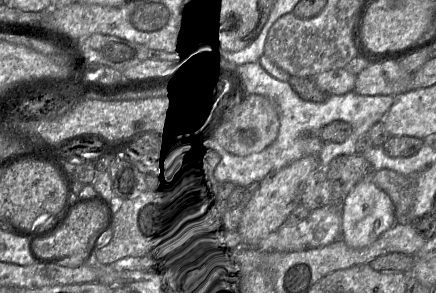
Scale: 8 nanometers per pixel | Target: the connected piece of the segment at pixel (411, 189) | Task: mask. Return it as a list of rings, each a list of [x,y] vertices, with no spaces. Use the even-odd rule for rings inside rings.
[[[392,170],[371,172],[372,183],[388,195],[396,223],[412,224],[412,208],[417,194],[419,173],[400,174]]]

